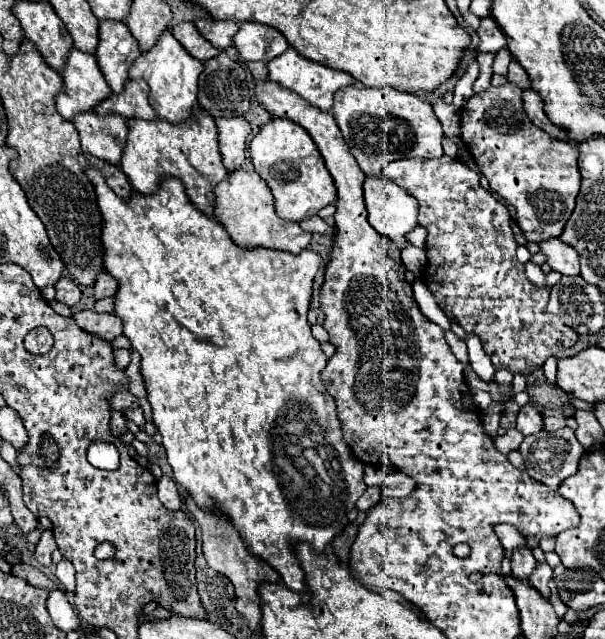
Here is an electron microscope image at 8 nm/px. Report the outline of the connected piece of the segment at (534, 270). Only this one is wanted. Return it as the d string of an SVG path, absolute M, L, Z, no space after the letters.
M529 261L525 264L525 274L536 287L546 286L545 274L541 267Z

